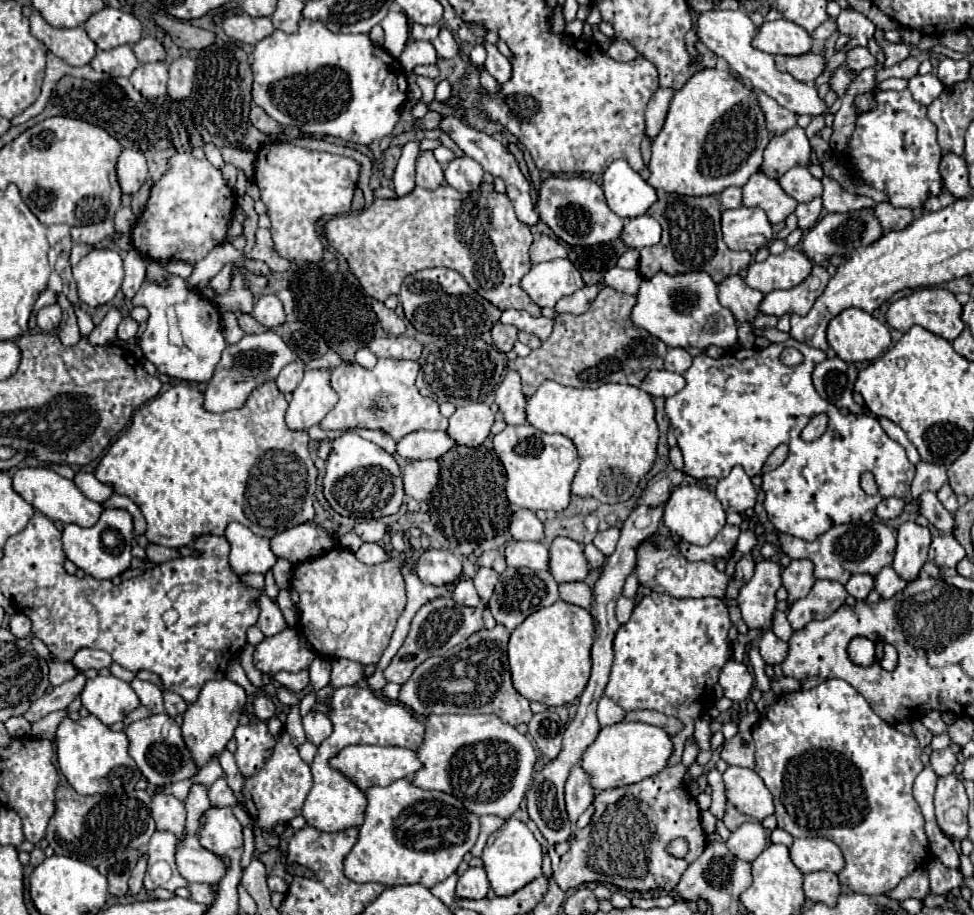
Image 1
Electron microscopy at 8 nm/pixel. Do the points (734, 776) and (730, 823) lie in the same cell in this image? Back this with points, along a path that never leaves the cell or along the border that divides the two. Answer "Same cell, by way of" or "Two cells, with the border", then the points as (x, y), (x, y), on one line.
Two cells, with the border (726, 802), (732, 803), (741, 813), (749, 815), (749, 817), (755, 818), (757, 821)

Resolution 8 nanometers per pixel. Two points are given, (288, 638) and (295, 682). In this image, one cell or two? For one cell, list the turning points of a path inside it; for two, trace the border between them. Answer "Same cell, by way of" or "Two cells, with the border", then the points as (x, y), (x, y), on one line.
Two cells, with the border (268, 676), (270, 674), (278, 673), (279, 671), (298, 673), (303, 669), (309, 670)

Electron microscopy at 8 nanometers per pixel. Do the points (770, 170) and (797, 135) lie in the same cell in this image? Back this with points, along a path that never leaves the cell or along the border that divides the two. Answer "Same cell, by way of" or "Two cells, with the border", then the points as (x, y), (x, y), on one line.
Same cell, by way of (783, 142)

